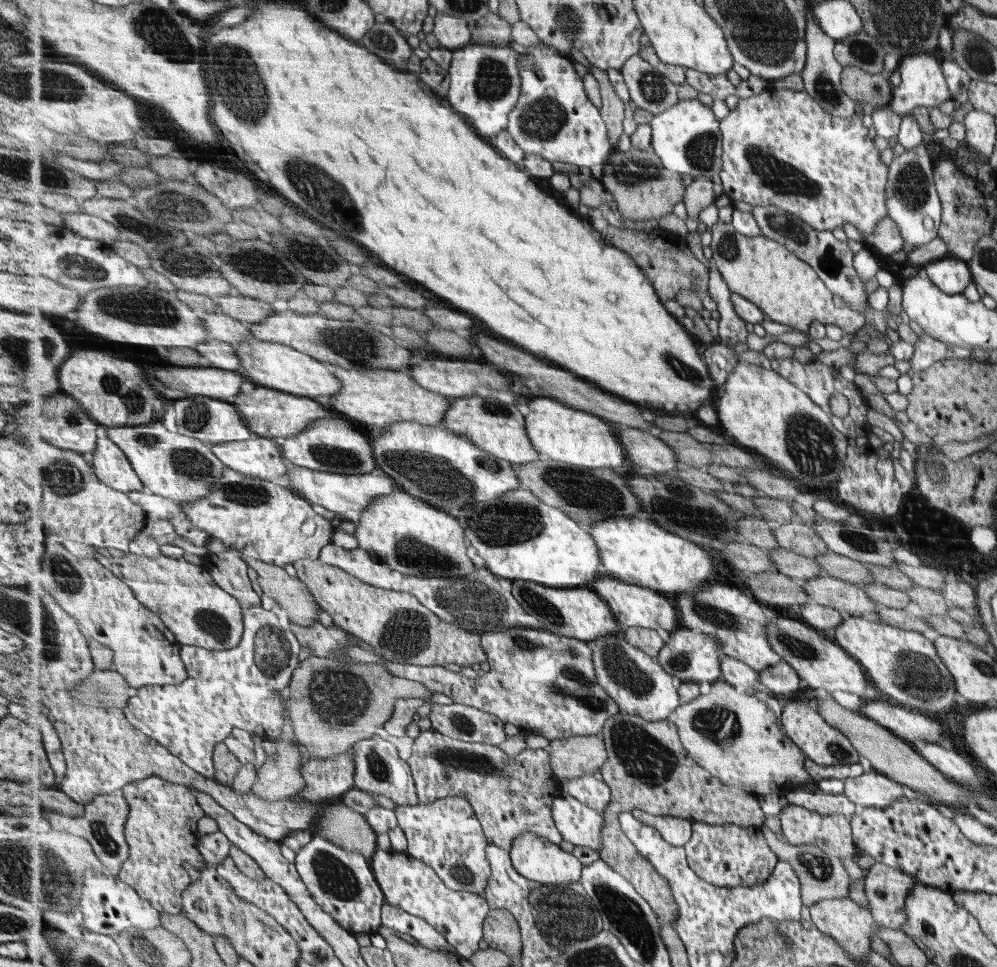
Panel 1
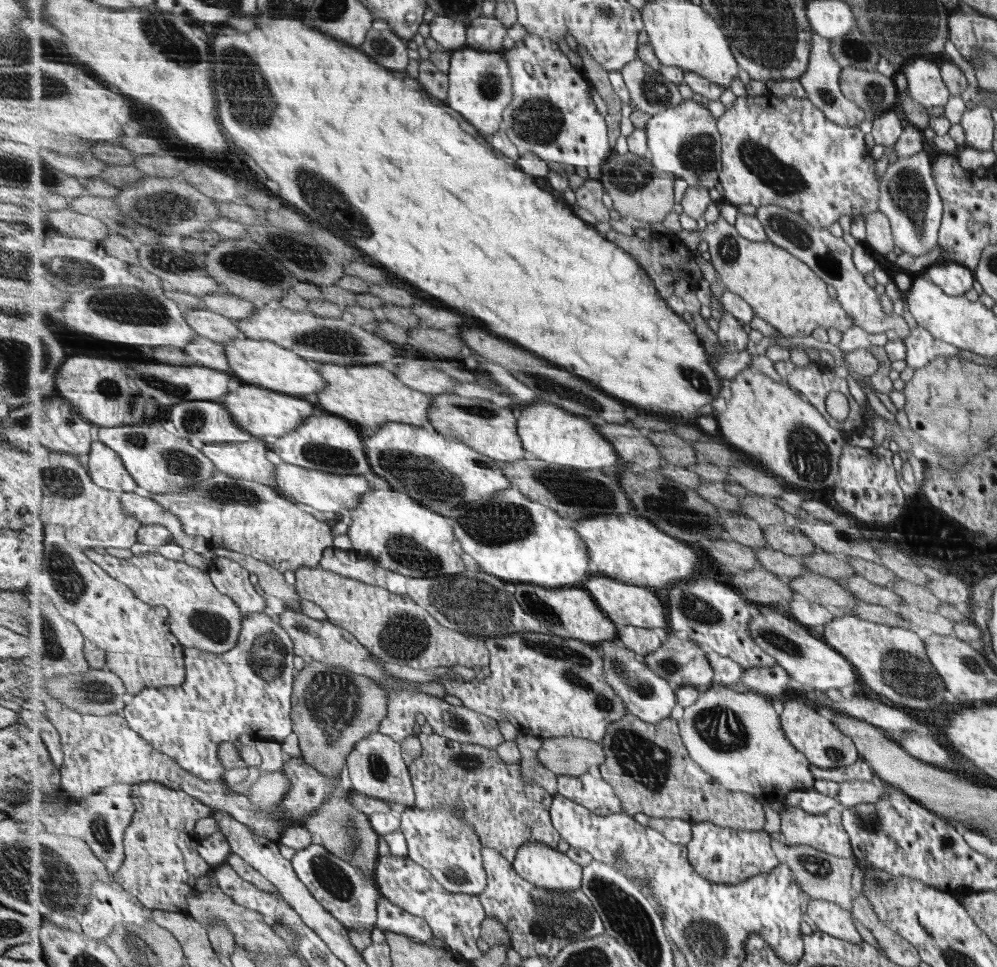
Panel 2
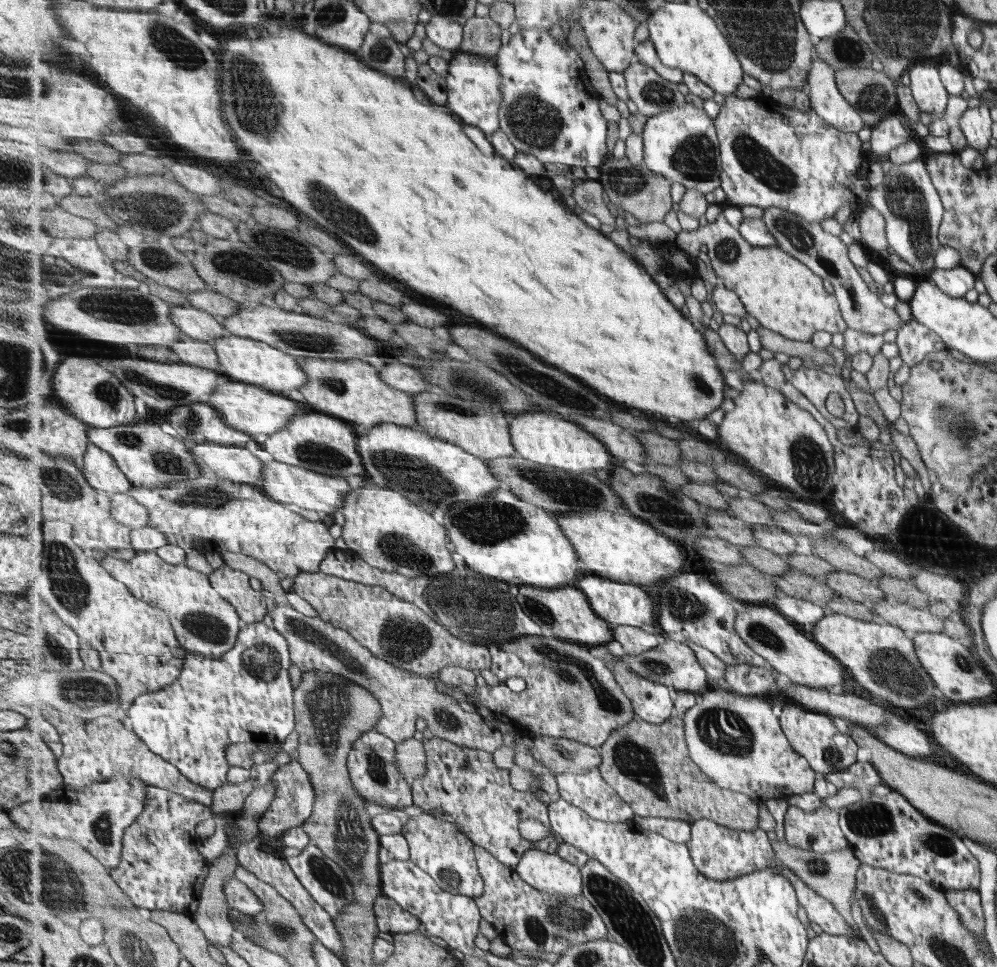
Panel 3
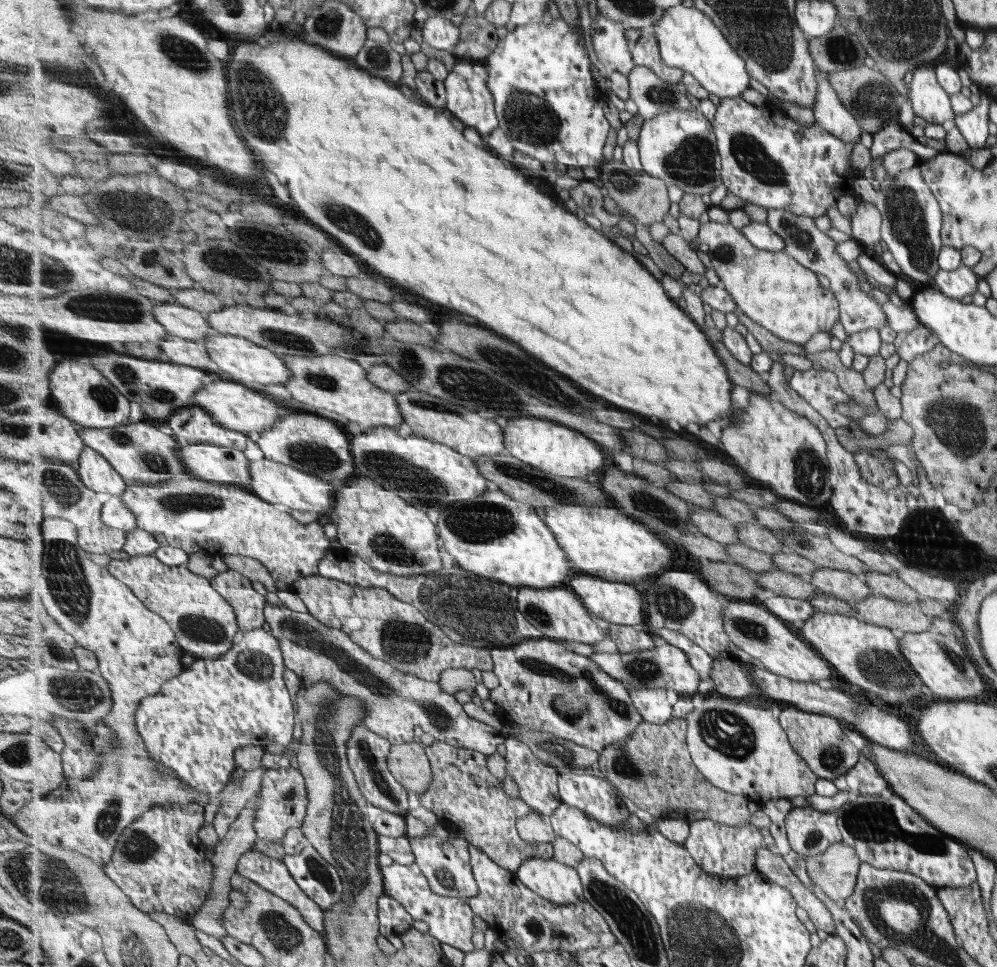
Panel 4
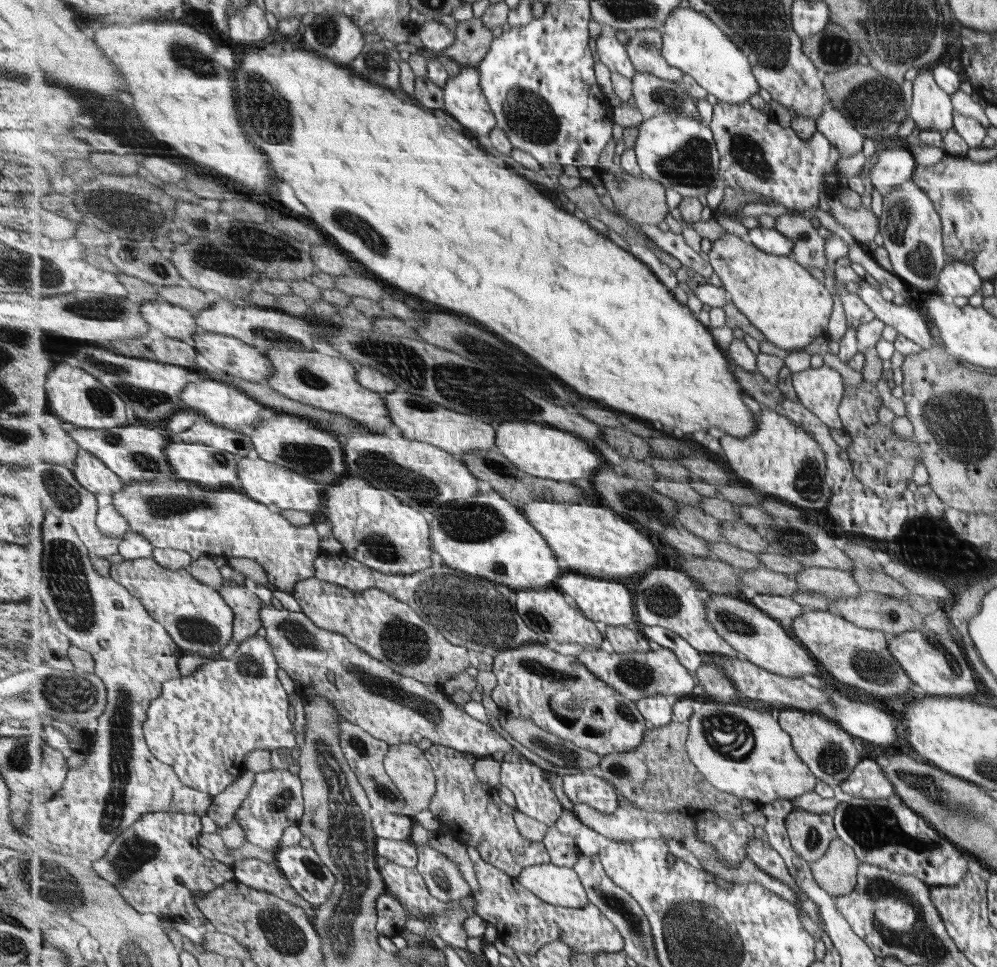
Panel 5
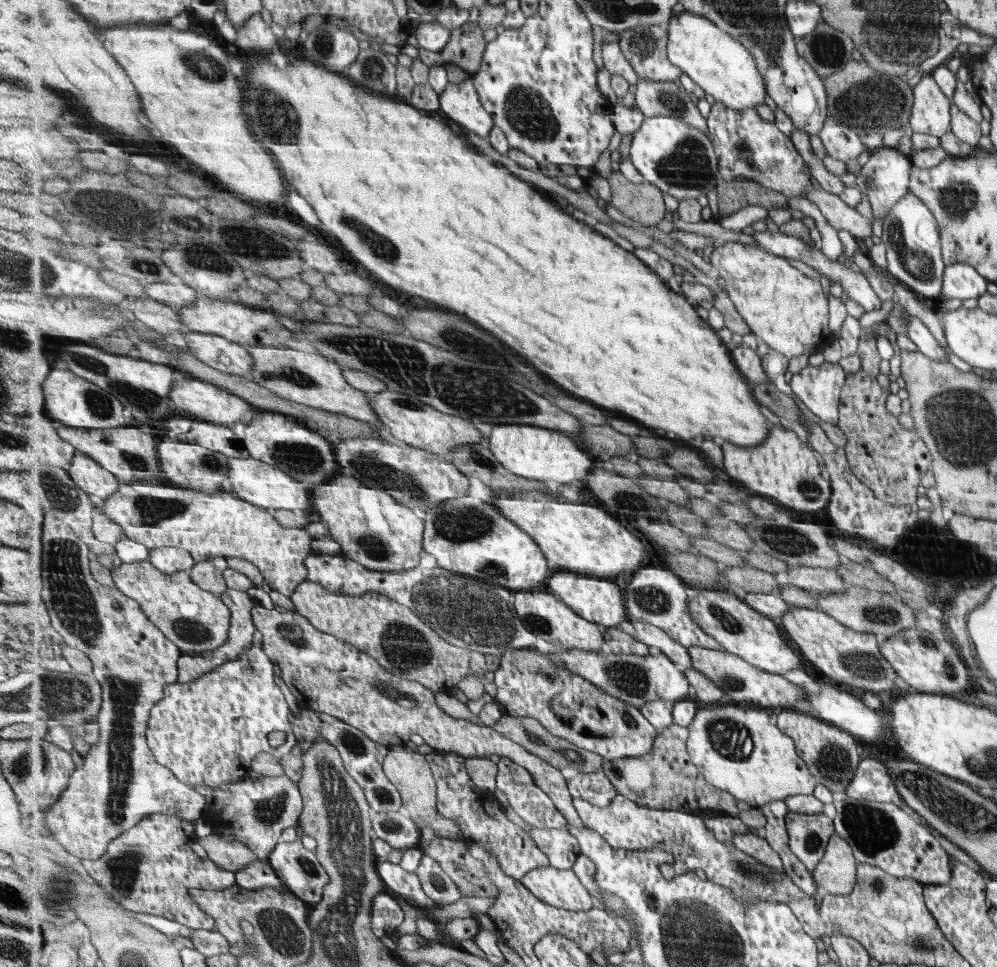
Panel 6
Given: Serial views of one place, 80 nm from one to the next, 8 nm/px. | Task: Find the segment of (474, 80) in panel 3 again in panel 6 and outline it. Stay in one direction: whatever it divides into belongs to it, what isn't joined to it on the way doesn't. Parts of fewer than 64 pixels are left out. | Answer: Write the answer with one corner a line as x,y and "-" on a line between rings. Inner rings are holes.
467,74
460,84
448,85
445,92
440,94
440,112
485,139
494,130
494,119
483,108
481,96
473,80
474,74

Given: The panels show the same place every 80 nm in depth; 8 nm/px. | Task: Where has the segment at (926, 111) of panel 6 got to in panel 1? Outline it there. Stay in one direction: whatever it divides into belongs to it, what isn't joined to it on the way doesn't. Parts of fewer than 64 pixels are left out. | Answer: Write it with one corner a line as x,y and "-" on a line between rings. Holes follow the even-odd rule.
927,53
903,57
898,61
895,69
899,72
901,80
899,85
895,86
894,93
891,94
891,106
889,108
895,115
903,116
919,107
928,111
945,102
945,100
949,100
950,90
947,90
948,87
943,82
942,68
939,68
939,62
931,56
927,56

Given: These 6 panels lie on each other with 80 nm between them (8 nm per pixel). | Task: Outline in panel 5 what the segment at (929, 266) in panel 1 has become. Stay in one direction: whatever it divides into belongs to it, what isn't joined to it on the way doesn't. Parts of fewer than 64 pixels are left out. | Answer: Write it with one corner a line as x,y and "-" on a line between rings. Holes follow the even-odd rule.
957,261
946,264
940,271
936,282
936,294
943,296
973,296
981,286
981,276
974,267

